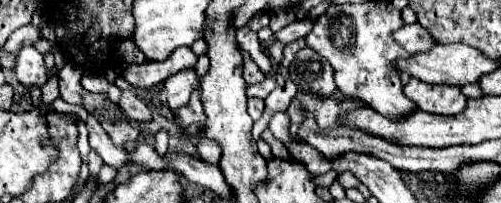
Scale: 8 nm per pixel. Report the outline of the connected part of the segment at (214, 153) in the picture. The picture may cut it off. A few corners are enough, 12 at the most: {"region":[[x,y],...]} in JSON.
{"region":[[201,137],[197,149],[203,161],[217,165],[221,145],[215,139]]}

